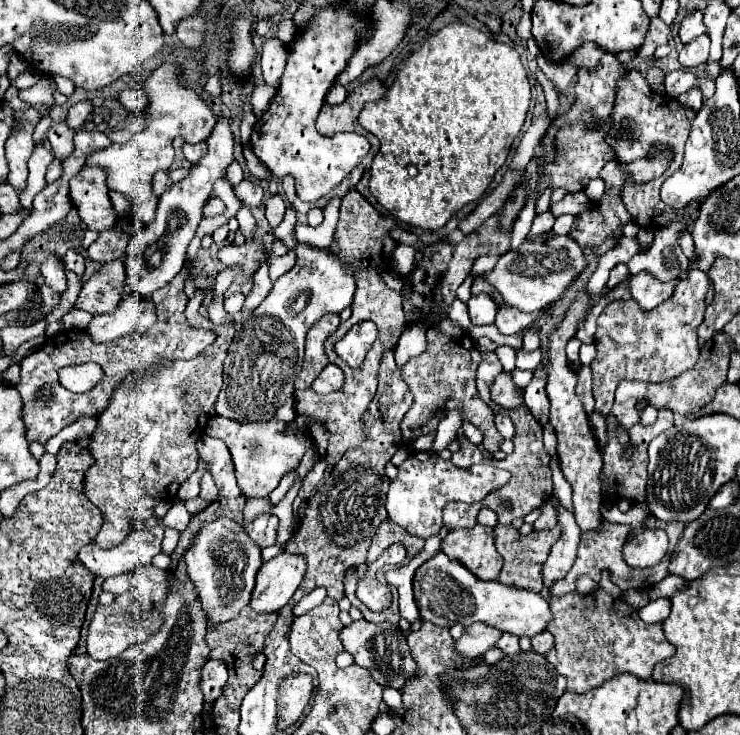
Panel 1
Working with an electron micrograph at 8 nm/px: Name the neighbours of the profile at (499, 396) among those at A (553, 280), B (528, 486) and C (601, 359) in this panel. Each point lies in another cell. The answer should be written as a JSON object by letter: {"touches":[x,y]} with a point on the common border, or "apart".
{"A":"apart","B":{"touches":[511,407]},"C":"apart"}

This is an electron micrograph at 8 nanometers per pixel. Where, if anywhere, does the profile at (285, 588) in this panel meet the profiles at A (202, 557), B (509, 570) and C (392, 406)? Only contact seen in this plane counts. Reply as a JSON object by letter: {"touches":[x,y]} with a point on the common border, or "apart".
{"A":{"touches":[254,583]},"B":"apart","C":{"touches":[305,562]}}

